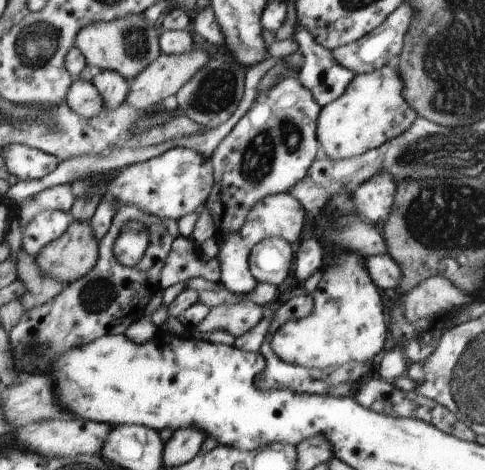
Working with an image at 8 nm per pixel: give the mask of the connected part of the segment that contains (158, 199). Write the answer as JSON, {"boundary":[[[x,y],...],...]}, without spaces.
{"boundary":[[[175,146],[150,160],[119,168],[117,175],[108,182],[107,192],[115,198],[116,211],[123,205],[135,205],[161,219],[179,221],[205,206],[214,183],[212,159],[193,149]]]}

